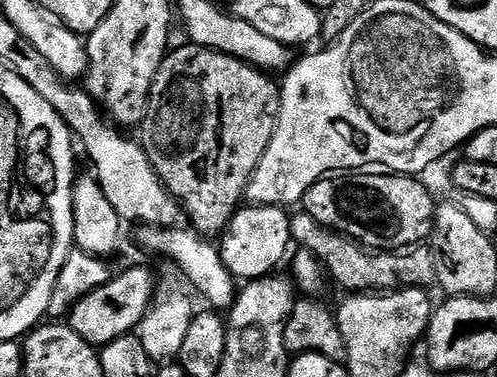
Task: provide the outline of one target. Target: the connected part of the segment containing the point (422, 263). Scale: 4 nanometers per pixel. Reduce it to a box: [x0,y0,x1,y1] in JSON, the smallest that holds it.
[290,211,435,294]

